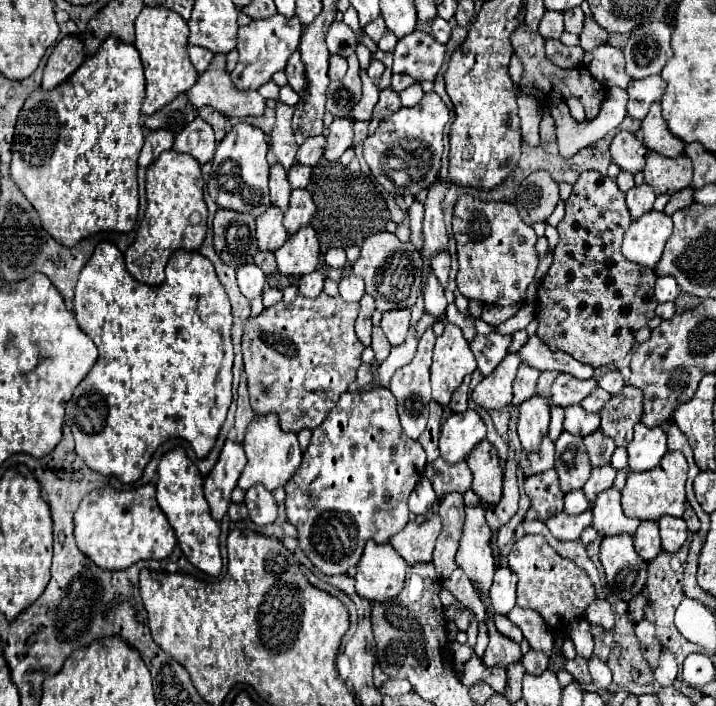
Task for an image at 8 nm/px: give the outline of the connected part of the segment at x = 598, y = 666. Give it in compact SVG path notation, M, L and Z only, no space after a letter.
M592 654L588 658L588 672L594 680L594 684L602 690L608 690L612 686L612 674L610 674L610 668L606 666L604 660L600 660L596 654Z

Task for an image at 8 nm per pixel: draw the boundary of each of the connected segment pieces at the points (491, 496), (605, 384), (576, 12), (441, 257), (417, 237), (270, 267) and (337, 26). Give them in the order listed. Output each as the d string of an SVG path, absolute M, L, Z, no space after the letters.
M482 440L474 446L466 462L474 476L472 490L486 504L498 502L502 496L502 466L494 446L488 440Z
M608 370L598 378L598 386L604 388L606 392L610 392L610 394L616 394L616 392L622 390L624 378L622 378L622 374L618 370Z
M570 8L564 12L564 22L566 22L566 30L572 34L580 34L582 26L584 26L584 12L582 8Z
M446 250L446 252L438 252L438 256L434 256L432 268L434 268L434 274L438 276L440 284L446 288L448 272L450 272L450 254L448 254L448 250Z
M414 200L408 210L410 214L410 242L422 252L422 218L424 218L424 204Z
M260 250L260 252L254 256L254 262L256 262L258 266L262 266L266 274L274 274L274 272L276 272L274 252L262 252L262 250Z
M334 20L332 26L328 28L328 34L326 34L326 46L328 46L330 54L338 54L338 56L348 58L356 50L354 32L350 28L346 28L344 22Z

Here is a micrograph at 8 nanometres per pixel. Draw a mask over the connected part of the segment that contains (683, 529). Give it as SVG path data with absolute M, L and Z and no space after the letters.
M662 516L658 520L658 526L660 526L660 540L664 552L676 552L688 538L688 526L682 518Z

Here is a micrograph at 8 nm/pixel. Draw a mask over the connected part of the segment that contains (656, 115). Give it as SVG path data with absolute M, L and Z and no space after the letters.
M654 102L650 106L650 112L646 114L646 120L642 120L640 130L642 130L642 140L650 150L660 152L662 156L668 158L680 156L684 152L684 142L674 138L672 132L668 132L668 126L660 112L660 102Z

